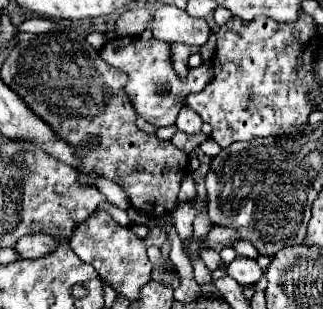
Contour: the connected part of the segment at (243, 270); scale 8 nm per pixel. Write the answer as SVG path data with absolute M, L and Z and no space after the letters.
M237 256L229 266L227 266L227 274L231 278L235 278L239 284L255 284L261 276L263 270L259 268L257 260L251 260L247 256Z

